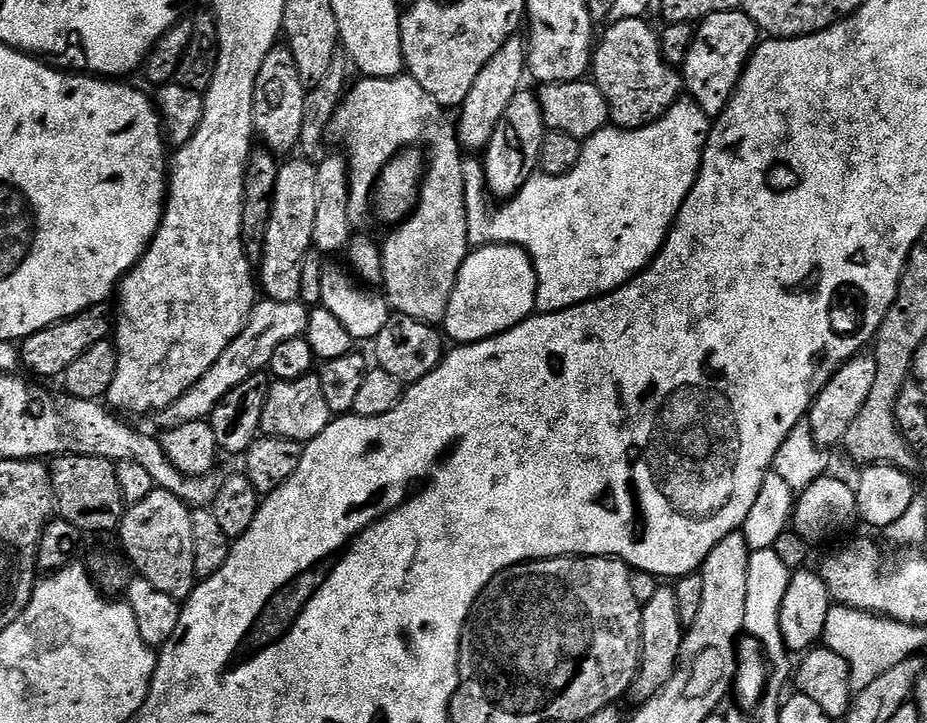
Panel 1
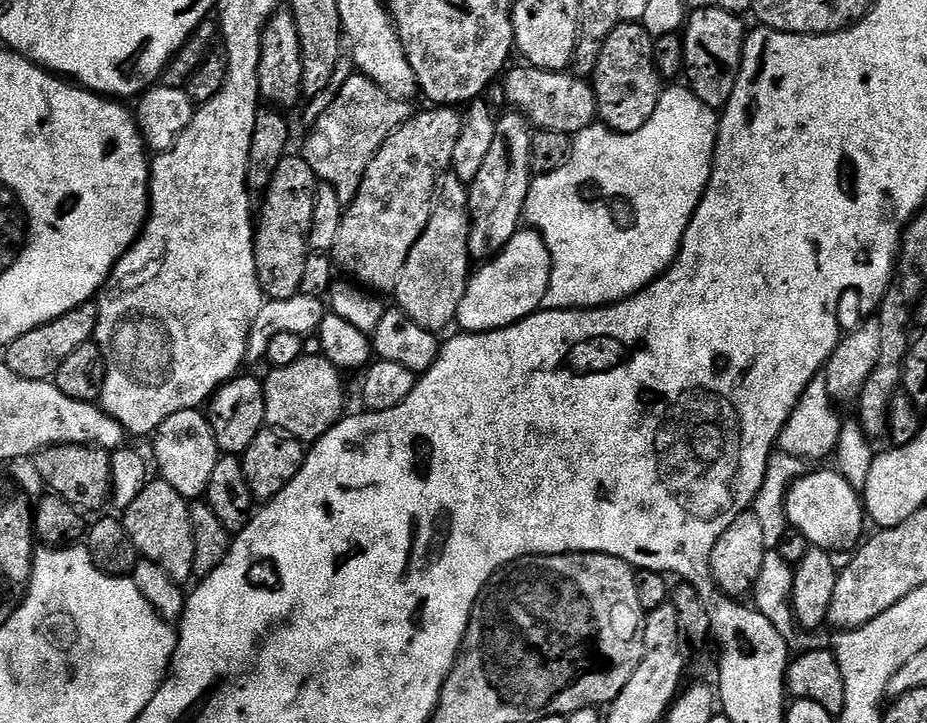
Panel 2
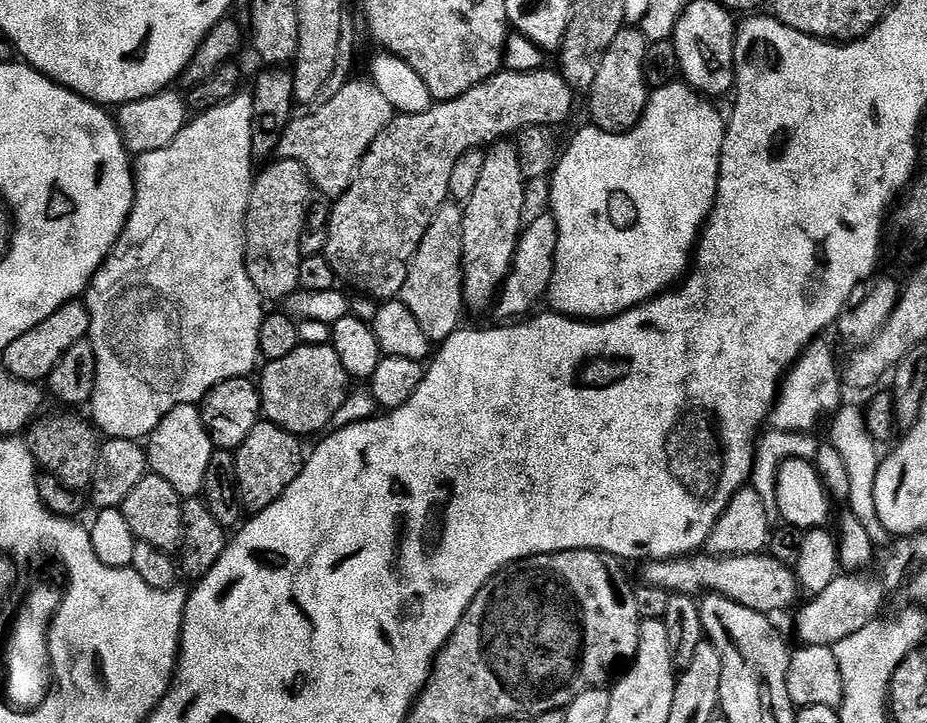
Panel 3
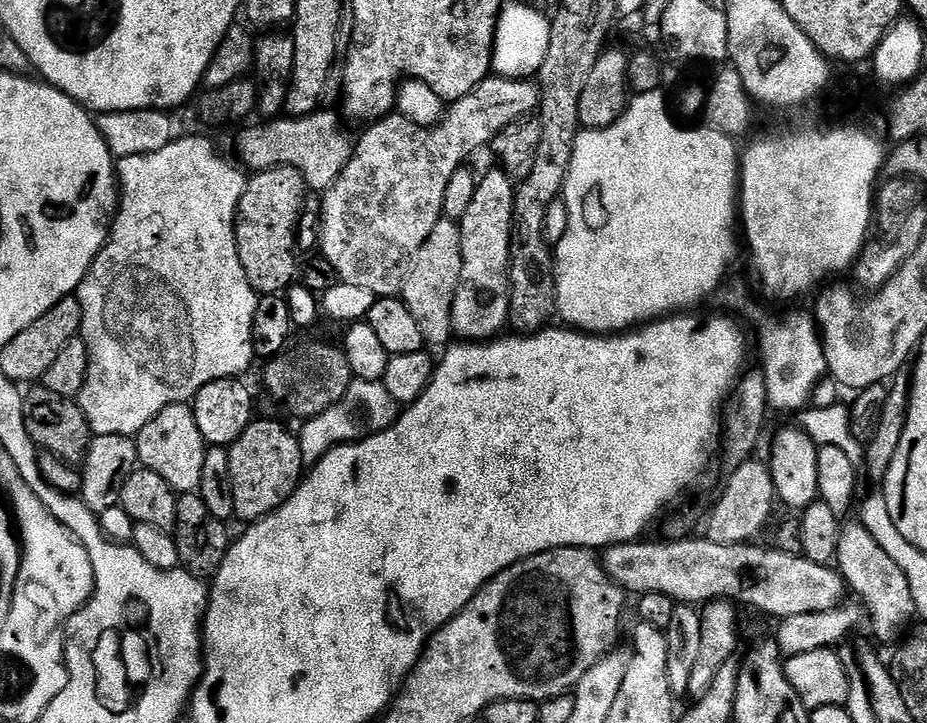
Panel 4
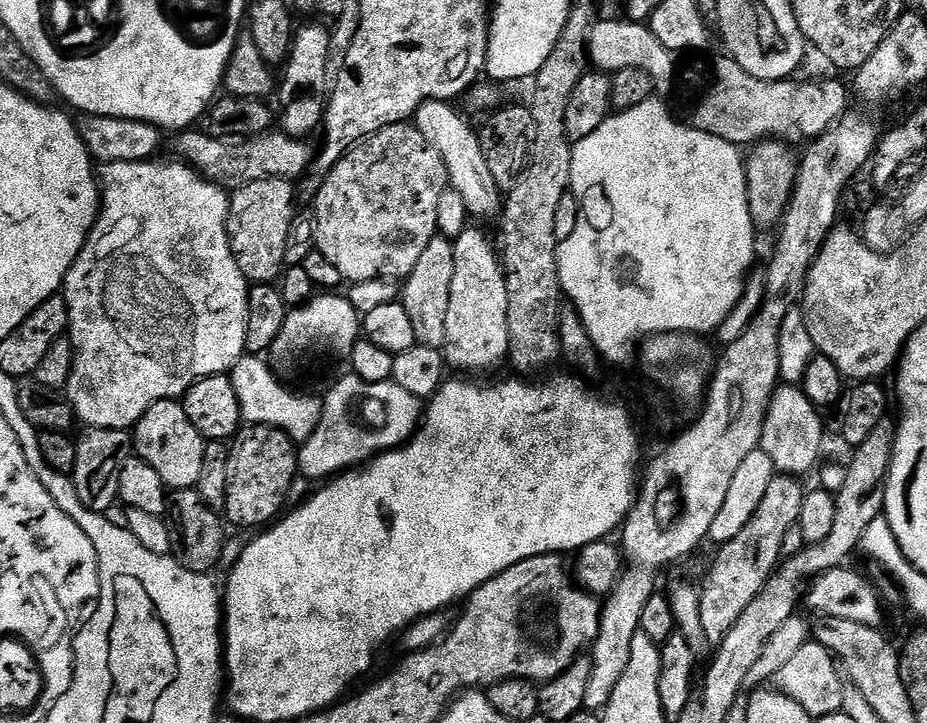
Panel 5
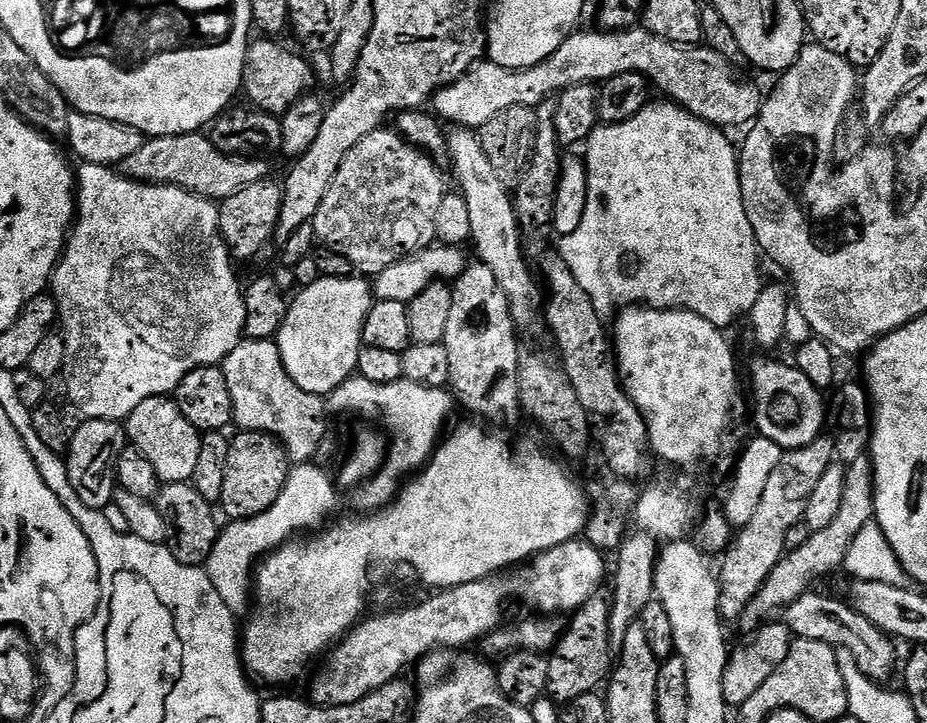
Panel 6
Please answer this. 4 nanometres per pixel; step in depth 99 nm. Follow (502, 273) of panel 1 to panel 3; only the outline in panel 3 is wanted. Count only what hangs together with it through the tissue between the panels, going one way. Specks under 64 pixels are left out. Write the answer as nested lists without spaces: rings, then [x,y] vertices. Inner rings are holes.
[[[551,214],[536,216],[525,223],[520,242],[516,246],[516,256],[512,260],[512,270],[504,279],[500,295],[494,301],[494,312],[501,316],[501,321],[508,322],[513,318],[524,318],[533,311],[539,300],[543,301],[548,294],[550,278],[558,250],[558,222]],[[529,311],[529,312],[528,312]],[[511,316],[516,316],[512,317]],[[509,319],[509,320],[508,320]]]

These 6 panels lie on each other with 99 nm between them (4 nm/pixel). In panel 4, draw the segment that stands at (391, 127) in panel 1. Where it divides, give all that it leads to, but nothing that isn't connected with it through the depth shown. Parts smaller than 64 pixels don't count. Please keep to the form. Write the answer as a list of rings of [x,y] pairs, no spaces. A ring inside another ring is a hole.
[[[317,110],[308,116],[285,115],[246,129],[236,144],[240,151],[239,163],[252,174],[278,166],[290,166],[302,173],[305,185],[313,193],[327,192],[350,162],[354,140],[348,137],[347,130],[340,125],[339,115],[336,117],[334,113],[324,111]],[[441,218],[438,226],[430,230],[430,238],[422,242],[422,250],[414,254],[414,258],[408,264],[408,277],[404,283],[402,299],[404,305],[414,314],[414,319],[418,322],[418,327],[422,329],[422,338],[425,345],[432,344],[447,345],[448,339],[453,339],[452,330],[452,307],[454,306],[454,294],[458,290],[458,282],[462,278],[462,234],[457,221]]]

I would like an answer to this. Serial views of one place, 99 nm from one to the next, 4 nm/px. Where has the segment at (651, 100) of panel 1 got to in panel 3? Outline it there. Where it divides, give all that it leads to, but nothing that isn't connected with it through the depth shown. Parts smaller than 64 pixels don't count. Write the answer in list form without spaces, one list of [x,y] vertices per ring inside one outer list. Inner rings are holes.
[[[625,26],[616,35],[614,42],[606,46],[606,54],[602,54],[602,66],[598,66],[594,86],[586,92],[591,123],[603,132],[628,132],[644,117],[650,95],[644,73],[648,46],[649,41],[636,26]]]

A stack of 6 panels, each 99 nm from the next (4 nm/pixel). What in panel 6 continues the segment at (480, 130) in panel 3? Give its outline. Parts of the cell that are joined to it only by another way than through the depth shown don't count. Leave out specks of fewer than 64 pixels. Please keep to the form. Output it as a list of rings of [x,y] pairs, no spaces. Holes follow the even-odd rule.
[[[383,127],[374,130],[374,134],[366,134],[366,138],[346,154],[342,166],[338,166],[338,174],[334,174],[334,182],[330,182],[330,190],[326,190],[326,198],[322,198],[322,206],[318,206],[318,214],[312,219],[317,241],[325,249],[342,254],[364,278],[375,278],[386,266],[394,266],[394,262],[433,247],[434,221],[446,191],[444,176],[436,164],[427,152],[407,144],[395,130]]]

